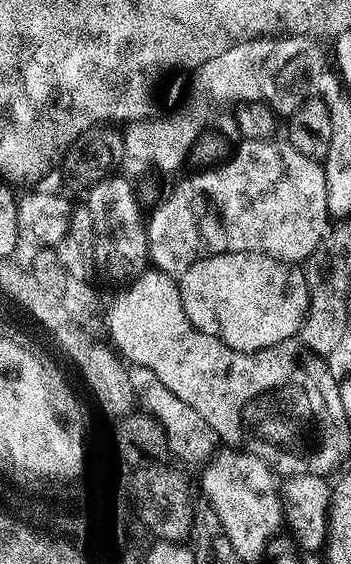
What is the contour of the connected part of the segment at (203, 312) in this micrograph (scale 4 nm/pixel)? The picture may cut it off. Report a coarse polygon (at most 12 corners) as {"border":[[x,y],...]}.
{"border":[[265,253],[179,274],[198,331],[253,353],[293,340],[307,279]]}

